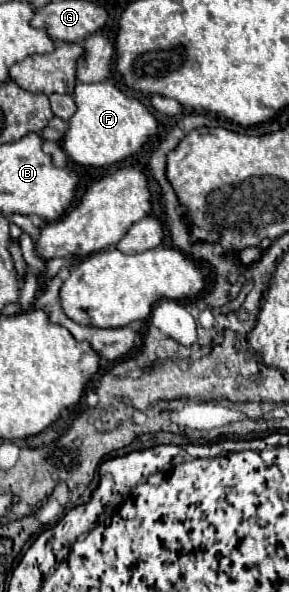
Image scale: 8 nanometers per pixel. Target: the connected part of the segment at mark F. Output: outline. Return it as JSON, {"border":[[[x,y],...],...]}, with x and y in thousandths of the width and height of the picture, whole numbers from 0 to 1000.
{"border":[[[349,137],[349,140],[266,140],[253,167],[266,174],[266,188],[260,194],[239,201],[239,218],[225,225],[218,235],[218,252],[225,258],[273,279],[308,279],[308,282],[363,282],[384,275],[405,275],[433,265],[467,262],[474,255],[488,255],[488,248],[543,225],[543,201],[529,191],[516,191],[516,184],[502,181],[502,174],[488,174],[481,167],[453,167],[439,164],[412,147],[398,147],[377,137]]]}

